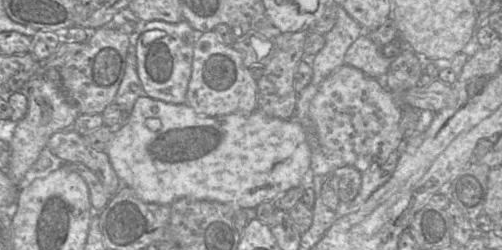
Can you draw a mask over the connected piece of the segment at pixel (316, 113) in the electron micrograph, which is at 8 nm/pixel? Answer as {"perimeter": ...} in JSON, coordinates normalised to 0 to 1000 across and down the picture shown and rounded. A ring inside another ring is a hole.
{"perimeter":[[[689,252],[663,280],[637,336],[620,404],[616,456],[631,512],[635,568],[655,628],[669,628],[689,660],[723,688],[745,656],[763,656],[777,616],[797,604],[807,548],[797,516],[801,436],[757,320]]]}

